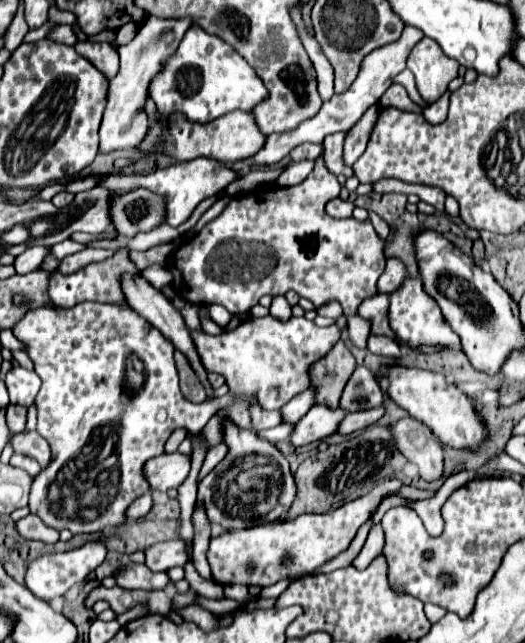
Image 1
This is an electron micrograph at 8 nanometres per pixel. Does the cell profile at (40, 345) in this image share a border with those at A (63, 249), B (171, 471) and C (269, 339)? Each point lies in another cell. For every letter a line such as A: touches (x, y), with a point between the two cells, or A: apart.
A: apart
B: touches (144, 468)
C: touches (221, 408)

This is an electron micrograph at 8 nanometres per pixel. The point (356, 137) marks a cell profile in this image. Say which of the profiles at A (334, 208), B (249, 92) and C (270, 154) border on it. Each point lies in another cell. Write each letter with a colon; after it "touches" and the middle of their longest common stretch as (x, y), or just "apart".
A: apart
B: apart
C: touches (362, 115)

